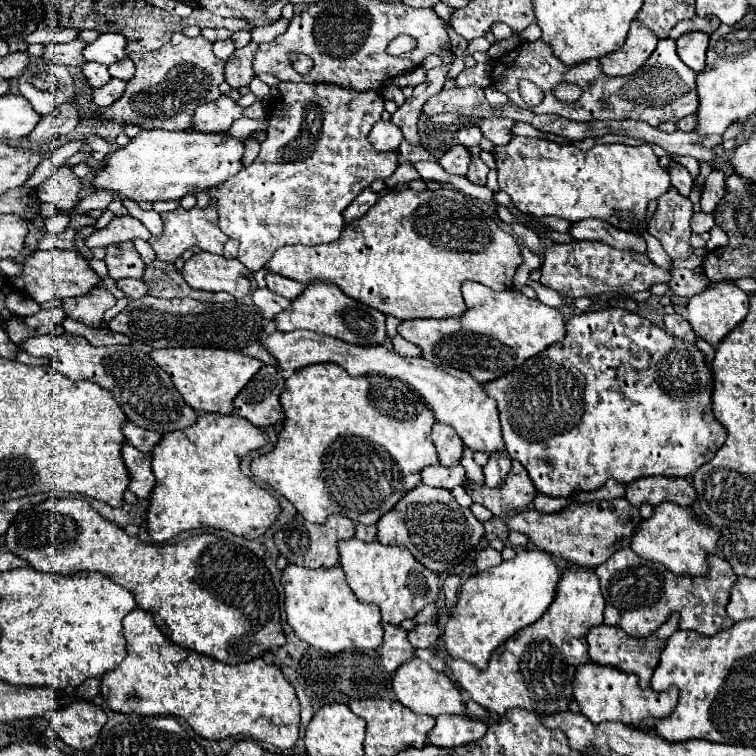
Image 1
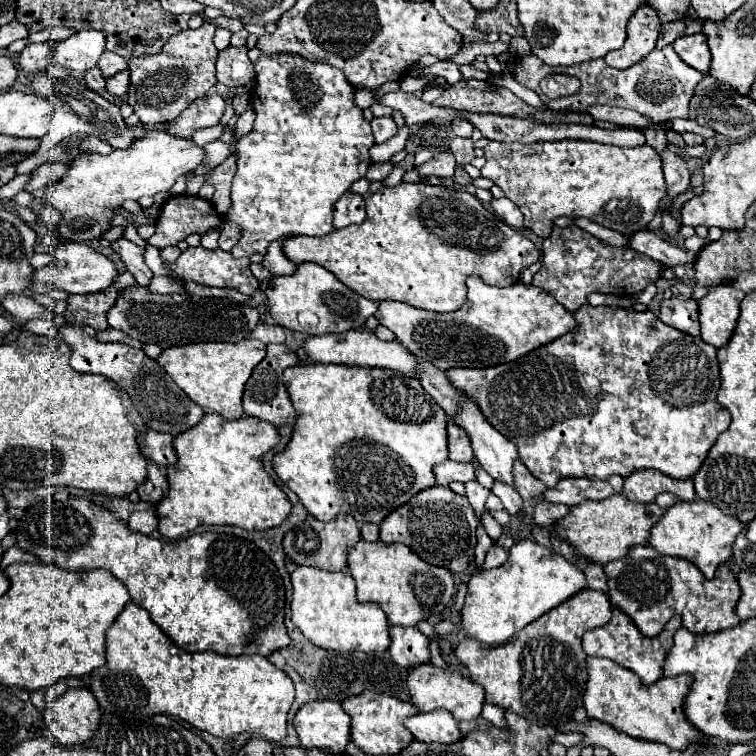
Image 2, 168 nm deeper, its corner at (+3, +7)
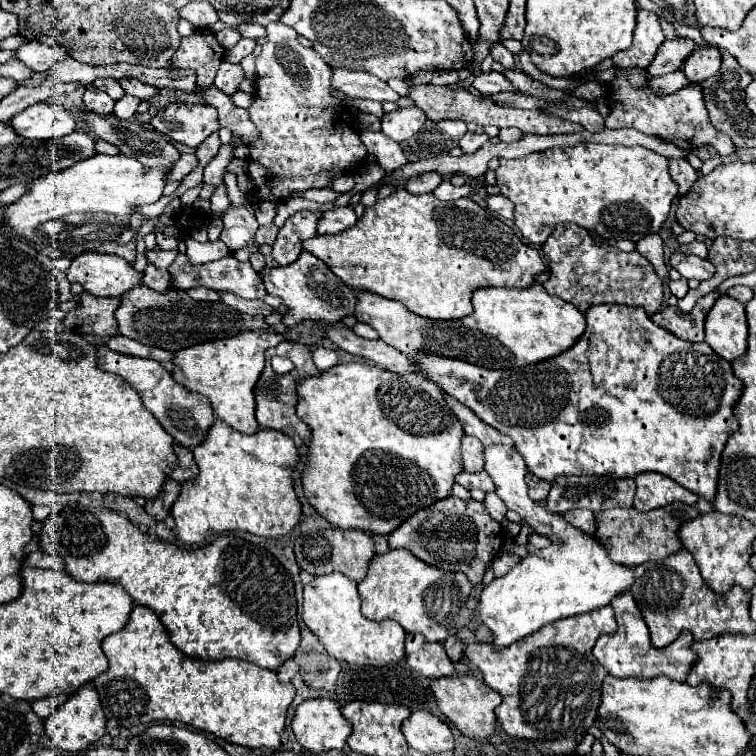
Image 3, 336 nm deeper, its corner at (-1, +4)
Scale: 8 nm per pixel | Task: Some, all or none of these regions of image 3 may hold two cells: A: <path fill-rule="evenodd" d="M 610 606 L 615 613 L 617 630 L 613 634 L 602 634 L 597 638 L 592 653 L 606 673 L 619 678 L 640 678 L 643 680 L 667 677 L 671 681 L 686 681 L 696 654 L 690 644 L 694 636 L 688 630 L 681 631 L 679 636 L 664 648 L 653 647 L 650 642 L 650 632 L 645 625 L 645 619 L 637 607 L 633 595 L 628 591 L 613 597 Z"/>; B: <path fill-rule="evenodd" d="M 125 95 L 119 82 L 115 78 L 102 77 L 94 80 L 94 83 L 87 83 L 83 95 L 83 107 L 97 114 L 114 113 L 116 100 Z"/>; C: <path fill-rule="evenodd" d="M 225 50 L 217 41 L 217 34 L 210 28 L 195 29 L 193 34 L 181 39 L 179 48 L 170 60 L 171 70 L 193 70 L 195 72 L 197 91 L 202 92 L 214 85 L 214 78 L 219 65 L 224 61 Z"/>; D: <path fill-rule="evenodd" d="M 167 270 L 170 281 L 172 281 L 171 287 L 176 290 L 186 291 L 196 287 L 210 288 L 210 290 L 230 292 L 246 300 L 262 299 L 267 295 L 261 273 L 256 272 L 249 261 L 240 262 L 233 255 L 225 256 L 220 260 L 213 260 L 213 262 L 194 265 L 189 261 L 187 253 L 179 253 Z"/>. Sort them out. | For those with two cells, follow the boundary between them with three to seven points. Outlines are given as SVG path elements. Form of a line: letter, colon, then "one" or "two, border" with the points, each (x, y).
A: one
B: two, border (93, 85), (106, 91), (115, 100)
C: one
D: one

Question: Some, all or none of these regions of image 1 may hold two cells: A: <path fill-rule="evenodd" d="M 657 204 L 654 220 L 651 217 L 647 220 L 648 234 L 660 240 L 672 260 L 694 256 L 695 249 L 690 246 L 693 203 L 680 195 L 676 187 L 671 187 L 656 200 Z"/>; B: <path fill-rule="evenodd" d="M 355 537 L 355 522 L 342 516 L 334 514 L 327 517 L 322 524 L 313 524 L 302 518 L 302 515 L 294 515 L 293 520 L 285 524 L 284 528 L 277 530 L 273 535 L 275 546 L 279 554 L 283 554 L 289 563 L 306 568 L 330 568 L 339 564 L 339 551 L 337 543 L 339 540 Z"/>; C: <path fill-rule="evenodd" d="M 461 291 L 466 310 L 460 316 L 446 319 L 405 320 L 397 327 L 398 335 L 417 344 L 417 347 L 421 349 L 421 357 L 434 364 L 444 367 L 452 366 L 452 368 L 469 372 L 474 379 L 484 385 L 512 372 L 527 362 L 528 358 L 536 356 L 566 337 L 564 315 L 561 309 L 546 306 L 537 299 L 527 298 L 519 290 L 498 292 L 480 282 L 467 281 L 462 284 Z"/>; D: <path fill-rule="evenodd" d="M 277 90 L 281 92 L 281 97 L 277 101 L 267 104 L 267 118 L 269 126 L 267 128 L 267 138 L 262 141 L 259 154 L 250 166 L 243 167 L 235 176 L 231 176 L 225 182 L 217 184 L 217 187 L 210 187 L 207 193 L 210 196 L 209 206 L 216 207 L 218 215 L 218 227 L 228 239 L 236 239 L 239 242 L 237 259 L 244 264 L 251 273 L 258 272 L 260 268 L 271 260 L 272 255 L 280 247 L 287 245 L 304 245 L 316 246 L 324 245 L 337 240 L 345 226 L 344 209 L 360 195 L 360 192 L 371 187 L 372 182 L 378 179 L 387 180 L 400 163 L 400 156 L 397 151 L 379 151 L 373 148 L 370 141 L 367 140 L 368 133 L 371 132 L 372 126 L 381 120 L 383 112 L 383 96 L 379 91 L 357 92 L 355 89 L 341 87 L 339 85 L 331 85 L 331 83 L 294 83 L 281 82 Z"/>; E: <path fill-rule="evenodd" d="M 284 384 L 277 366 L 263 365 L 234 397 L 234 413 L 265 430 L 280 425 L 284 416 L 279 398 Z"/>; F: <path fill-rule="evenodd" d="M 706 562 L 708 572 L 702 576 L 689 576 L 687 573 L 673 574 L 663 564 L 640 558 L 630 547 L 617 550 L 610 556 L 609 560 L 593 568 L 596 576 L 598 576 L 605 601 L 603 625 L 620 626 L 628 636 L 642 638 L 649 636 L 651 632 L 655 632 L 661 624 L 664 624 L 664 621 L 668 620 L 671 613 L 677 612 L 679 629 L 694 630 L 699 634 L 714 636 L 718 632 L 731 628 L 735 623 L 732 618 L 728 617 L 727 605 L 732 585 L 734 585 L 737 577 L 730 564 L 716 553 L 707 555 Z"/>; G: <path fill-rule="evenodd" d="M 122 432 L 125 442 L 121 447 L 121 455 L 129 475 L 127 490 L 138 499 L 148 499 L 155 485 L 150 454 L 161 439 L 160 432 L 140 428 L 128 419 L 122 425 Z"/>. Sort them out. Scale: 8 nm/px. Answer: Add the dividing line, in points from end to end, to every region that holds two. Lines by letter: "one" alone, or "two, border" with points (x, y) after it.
A: one
B: one
C: one
D: one
E: one
F: one
G: two, border (125, 441), (127, 440), (141, 451), (149, 454)

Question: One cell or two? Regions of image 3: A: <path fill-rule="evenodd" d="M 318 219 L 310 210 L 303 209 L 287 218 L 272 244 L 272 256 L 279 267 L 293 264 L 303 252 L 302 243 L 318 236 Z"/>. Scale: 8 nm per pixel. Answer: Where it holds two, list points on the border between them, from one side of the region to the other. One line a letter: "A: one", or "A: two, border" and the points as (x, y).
A: one

